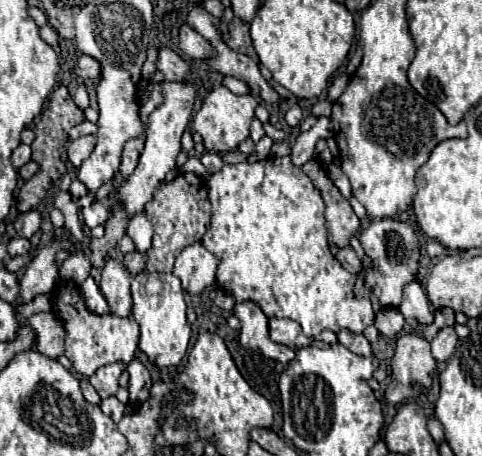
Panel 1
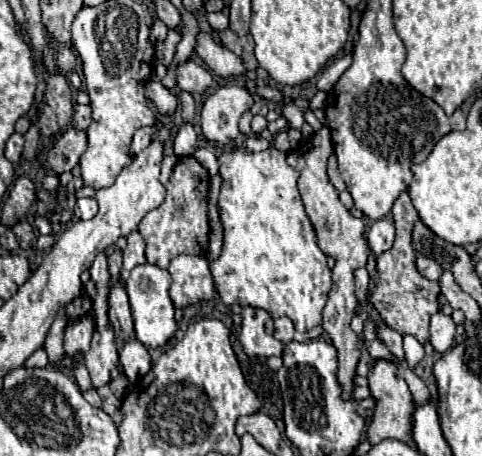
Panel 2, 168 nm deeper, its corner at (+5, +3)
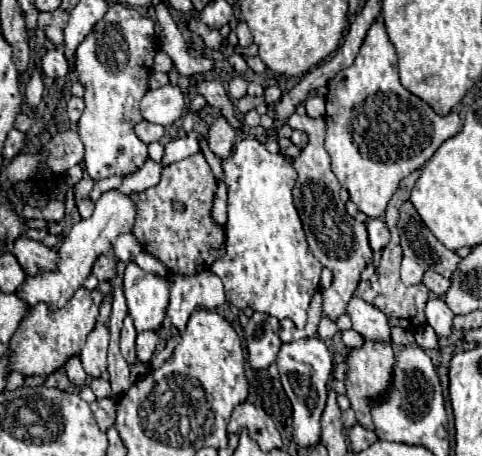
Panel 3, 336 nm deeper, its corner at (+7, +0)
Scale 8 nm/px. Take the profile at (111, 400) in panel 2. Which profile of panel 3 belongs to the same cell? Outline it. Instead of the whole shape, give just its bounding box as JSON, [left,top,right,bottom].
[90,378,112,398]

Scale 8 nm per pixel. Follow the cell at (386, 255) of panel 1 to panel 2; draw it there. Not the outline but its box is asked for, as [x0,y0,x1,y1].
[366,219,394,255]

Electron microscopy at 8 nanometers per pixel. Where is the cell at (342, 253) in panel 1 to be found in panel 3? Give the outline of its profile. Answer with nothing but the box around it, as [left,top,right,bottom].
[348,298,392,342]

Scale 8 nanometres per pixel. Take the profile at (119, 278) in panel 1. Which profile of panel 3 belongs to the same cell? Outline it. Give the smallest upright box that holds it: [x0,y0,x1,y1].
[120,316,136,364]

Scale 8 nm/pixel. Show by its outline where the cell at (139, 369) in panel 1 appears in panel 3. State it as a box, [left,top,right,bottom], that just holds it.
[136,332,158,364]

